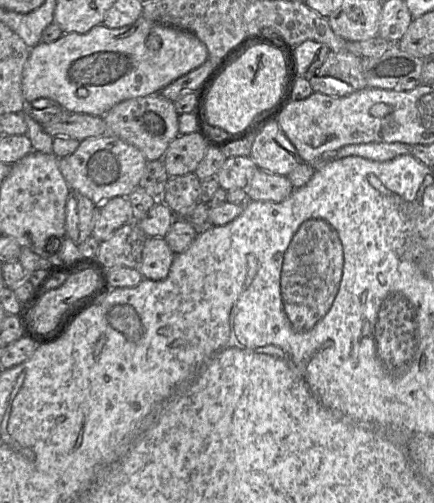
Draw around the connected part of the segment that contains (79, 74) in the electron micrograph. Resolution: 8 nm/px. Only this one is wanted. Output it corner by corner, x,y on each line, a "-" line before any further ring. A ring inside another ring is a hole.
140,16
133,24
122,28
111,29
101,24
84,34
63,34
54,42
34,46
22,72
22,94
25,102
48,98
67,112
103,117
124,100
160,92
178,78
202,66
208,59
207,46
193,33

